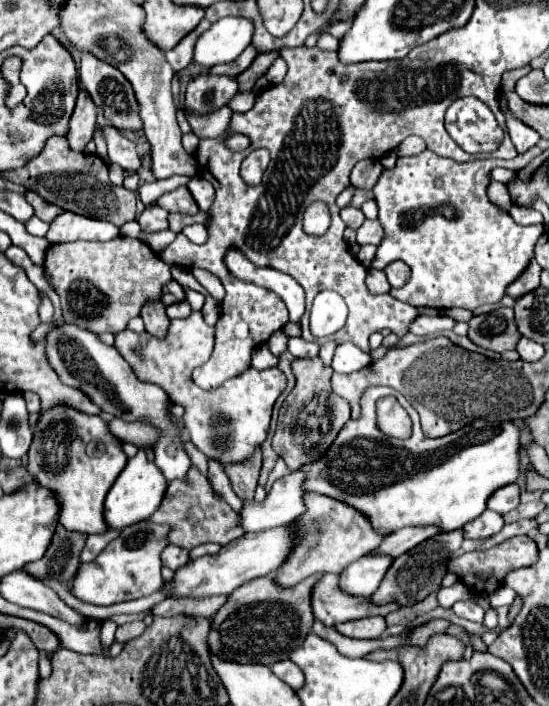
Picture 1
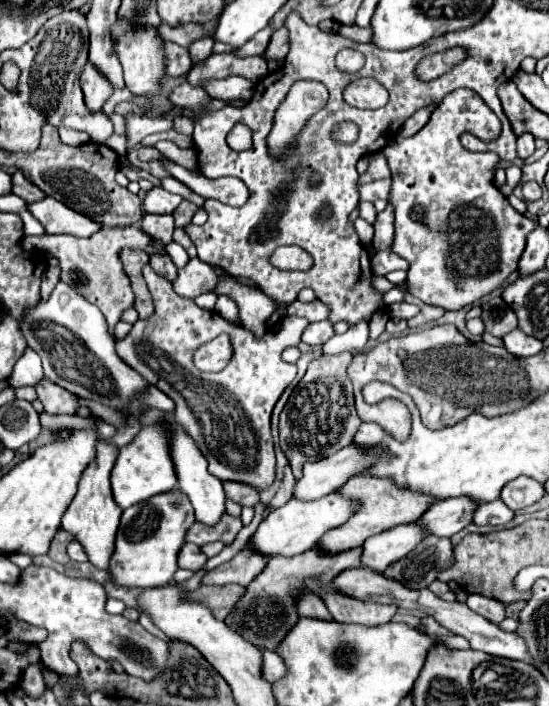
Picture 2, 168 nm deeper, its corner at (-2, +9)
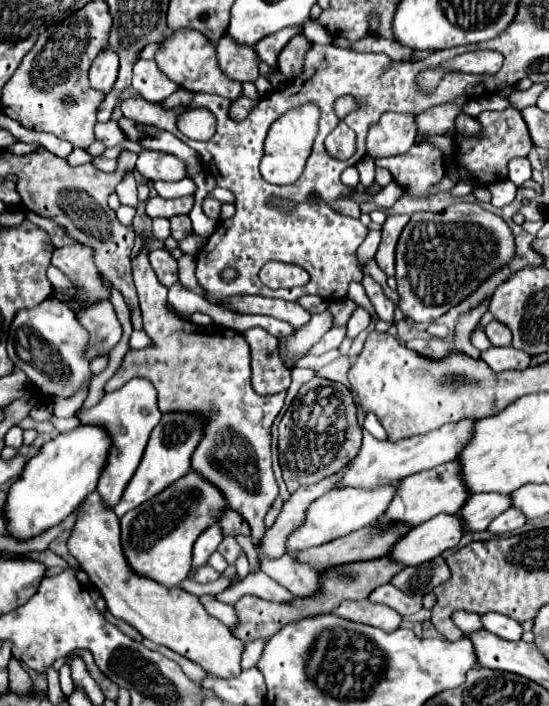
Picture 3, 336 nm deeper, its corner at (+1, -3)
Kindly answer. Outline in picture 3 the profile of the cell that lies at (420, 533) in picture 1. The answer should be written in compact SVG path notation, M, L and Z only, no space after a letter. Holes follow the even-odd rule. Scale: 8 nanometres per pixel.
M499 492L473 494L459 514L463 516L471 532L479 532L479 530L487 530L489 522L511 506L513 506L511 494L507 496L499 496Z

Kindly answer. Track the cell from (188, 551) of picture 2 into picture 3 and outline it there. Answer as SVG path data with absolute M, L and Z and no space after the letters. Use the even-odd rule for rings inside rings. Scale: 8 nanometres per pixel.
M205 566L205 568L199 568L195 574L193 574L193 578L197 580L197 582L201 582L201 584L207 584L207 582L213 582L213 580L217 580L221 574L217 572L217 570L213 570L211 566Z

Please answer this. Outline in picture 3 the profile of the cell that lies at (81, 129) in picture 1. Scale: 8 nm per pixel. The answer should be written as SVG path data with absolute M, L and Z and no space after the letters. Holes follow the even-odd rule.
M105 48L97 54L97 58L91 64L89 70L89 82L93 88L109 94L115 80L117 80L117 70L119 70L119 58L111 48Z

